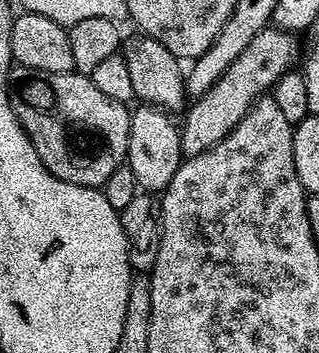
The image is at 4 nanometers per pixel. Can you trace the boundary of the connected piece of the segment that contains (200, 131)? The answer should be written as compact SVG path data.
M267 26L254 38L242 54L231 62L228 69L218 78L207 93L193 99L188 113L184 116L184 125L179 125L180 150L185 157L197 156L210 150L222 138L226 138L242 122L242 118L252 105L280 81L280 75L289 71L292 52L280 48L286 39L285 33L275 26Z

